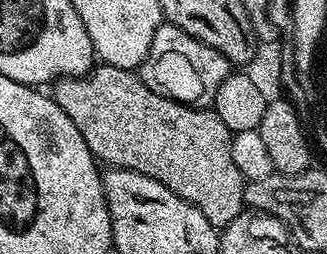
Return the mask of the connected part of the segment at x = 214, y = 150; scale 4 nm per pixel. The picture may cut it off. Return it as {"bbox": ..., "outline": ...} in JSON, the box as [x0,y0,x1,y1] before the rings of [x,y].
{"bbox":[50,62,246,230],"outline":[[[103,62],[97,63],[86,76],[65,76],[64,79],[55,81],[51,85],[50,95],[53,100],[58,102],[58,106],[62,106],[62,110],[66,110],[70,122],[74,122],[74,126],[78,126],[78,134],[82,134],[86,146],[91,150],[97,161],[104,163],[105,160],[105,165],[113,168],[128,168],[130,171],[142,174],[146,178],[154,178],[158,182],[162,182],[162,186],[166,186],[174,194],[178,194],[178,198],[193,204],[212,223],[212,227],[217,230],[224,229],[230,222],[234,222],[234,218],[238,218],[245,211],[244,185],[246,181],[244,175],[238,170],[238,166],[234,166],[234,154],[230,154],[234,133],[228,129],[226,122],[222,122],[222,118],[218,118],[215,110],[209,110],[204,106],[180,104],[176,100],[170,99],[169,96],[163,96],[147,88],[135,71],[119,68],[118,66],[110,66]]]}

